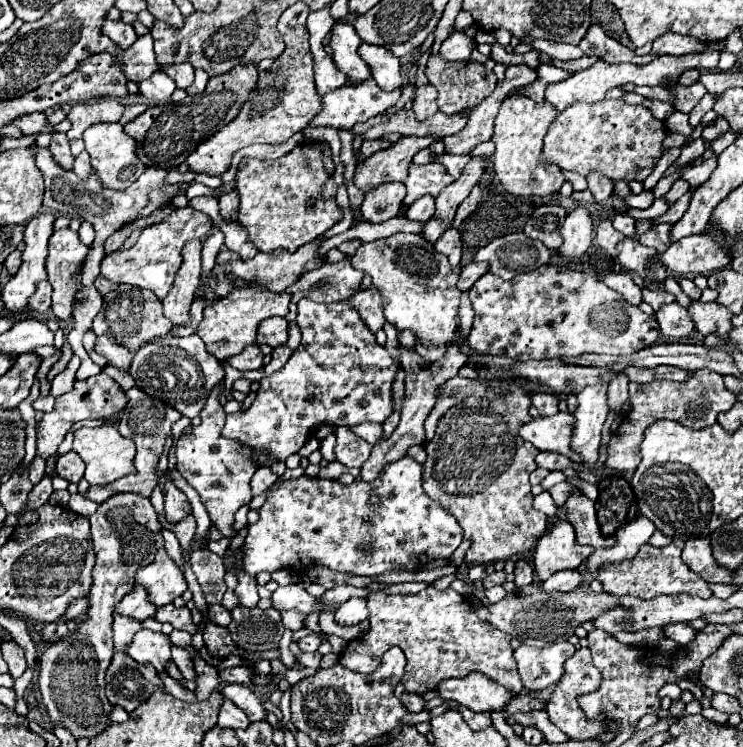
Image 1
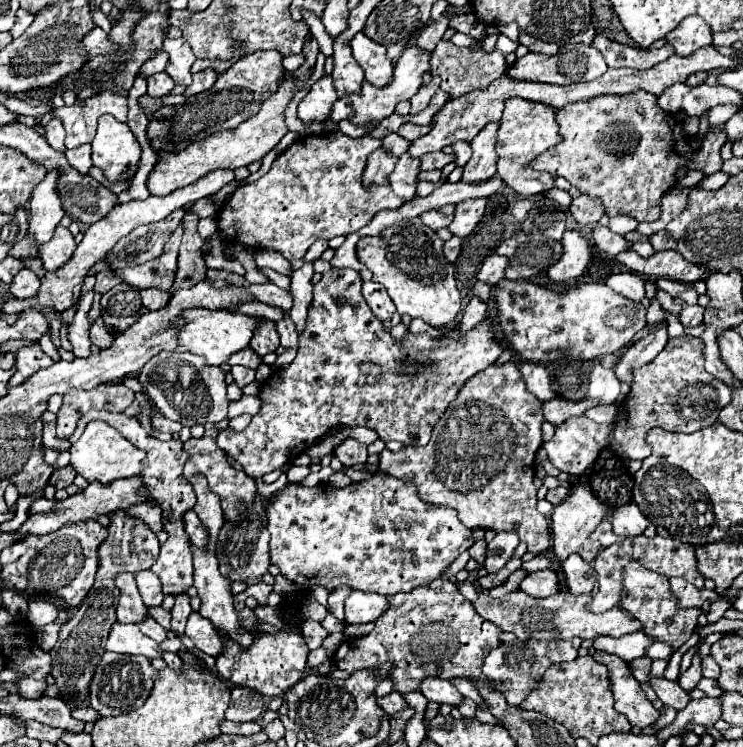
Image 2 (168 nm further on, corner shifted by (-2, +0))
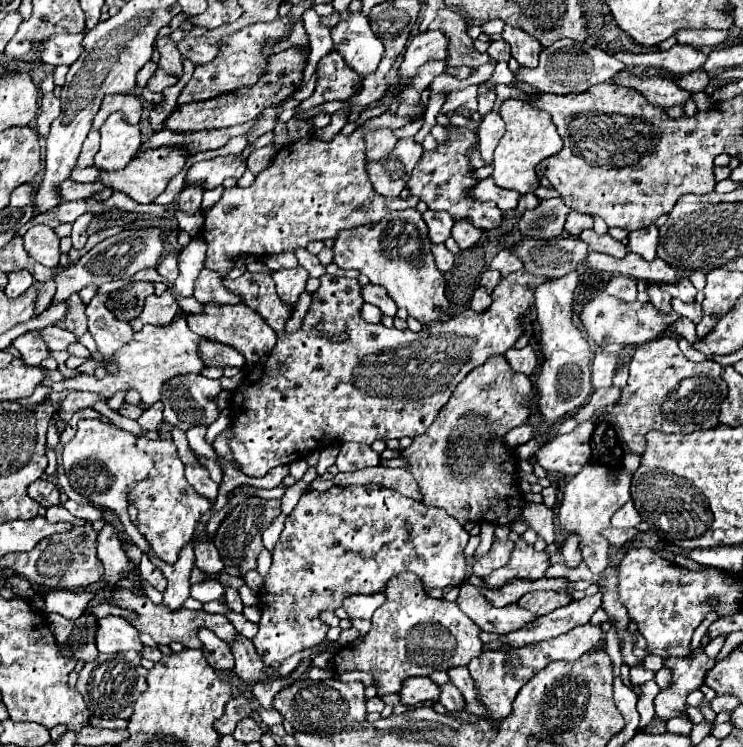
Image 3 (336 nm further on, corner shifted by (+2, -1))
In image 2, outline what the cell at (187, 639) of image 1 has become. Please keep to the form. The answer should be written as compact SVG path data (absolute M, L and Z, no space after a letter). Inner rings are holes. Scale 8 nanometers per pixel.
M186 593L176 595L176 605L172 607L170 613L172 613L172 621L170 621L172 631L174 631L176 635L184 635L186 619L188 619L188 615L192 613L192 609L190 609L190 599L188 599Z

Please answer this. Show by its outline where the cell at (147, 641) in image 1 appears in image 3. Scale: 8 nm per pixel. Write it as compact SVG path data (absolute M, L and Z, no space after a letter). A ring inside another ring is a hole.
M122 616L100 618L96 648L104 654L116 654L116 652L126 652L126 650L142 652L140 632Z

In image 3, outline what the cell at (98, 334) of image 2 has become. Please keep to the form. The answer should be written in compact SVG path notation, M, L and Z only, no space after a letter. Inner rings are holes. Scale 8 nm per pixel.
M72 294L68 300L68 312L66 312L66 320L64 326L74 334L74 336L82 336L84 332L88 332L88 318L86 318L86 306L80 300L78 294Z

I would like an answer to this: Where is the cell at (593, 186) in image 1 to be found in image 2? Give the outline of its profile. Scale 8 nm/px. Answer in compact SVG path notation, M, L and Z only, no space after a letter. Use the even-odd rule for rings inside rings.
M576 197L570 205L570 211L574 215L574 219L582 225L592 225L592 223L598 223L604 209L602 205L598 205L598 201L590 201L590 197Z

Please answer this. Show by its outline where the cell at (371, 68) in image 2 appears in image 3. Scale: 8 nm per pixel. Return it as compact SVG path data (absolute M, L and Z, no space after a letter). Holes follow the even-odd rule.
M350 12L346 20L338 22L332 28L332 40L346 64L362 78L378 68L384 54L384 44L374 36L368 18L362 12Z

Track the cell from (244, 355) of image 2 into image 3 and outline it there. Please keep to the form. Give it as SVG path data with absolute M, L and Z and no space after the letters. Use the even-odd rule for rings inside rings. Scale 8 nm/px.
M204 340L200 344L198 354L202 356L204 366L220 366L220 368L236 366L236 368L242 368L246 362L238 350L232 350L226 344L218 344L218 342L210 342L210 340Z

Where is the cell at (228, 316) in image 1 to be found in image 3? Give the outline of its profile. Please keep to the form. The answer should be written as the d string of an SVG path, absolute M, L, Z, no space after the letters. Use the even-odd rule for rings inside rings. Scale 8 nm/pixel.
M182 314L180 318L176 318L172 324L168 326L144 326L140 332L134 334L134 338L124 344L112 360L118 366L116 374L106 374L104 378L96 378L96 376L88 376L86 372L74 376L74 378L64 378L56 384L52 384L54 392L70 392L70 390L88 390L98 394L104 400L110 400L116 392L128 392L128 390L138 390L142 394L142 400L146 406L152 406L154 402L160 400L160 392L162 386L178 376L178 374L200 374L204 370L204 362L198 356L198 342L204 340L198 334L194 334L188 328L186 322L186 314Z

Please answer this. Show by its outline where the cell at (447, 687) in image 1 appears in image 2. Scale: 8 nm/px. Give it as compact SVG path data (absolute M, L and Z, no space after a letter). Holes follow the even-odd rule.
M428 677L426 681L422 681L422 685L418 687L418 691L428 699L428 701L436 701L436 703L448 703L452 707L458 707L462 703L462 695L458 693L458 689L454 689L452 681L442 681L442 679L434 679Z

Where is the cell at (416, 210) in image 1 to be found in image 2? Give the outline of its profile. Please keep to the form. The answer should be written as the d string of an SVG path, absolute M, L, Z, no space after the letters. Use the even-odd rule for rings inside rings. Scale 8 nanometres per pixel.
M444 205L440 209L432 209L432 211L426 211L420 215L422 223L428 225L430 229L438 231L442 227L448 227L450 221L454 219L454 205Z

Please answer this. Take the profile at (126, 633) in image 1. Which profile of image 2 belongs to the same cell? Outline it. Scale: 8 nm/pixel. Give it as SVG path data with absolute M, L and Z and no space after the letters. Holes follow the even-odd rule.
M120 573L116 577L116 587L120 589L120 601L118 601L118 621L120 623L134 623L140 625L148 617L148 609L142 603L142 597L136 589L136 581L132 573Z

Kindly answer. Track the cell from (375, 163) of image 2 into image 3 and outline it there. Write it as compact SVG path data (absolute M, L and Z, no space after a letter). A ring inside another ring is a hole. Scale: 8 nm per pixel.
M390 128L370 130L362 138L366 142L366 158L368 160L380 160L380 158L384 158L386 154L390 154L390 150L398 142L398 138L392 134Z

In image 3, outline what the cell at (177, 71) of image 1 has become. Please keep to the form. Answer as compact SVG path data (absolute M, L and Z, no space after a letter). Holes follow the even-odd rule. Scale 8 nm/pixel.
M170 36L158 38L156 40L156 50L160 52L158 66L172 76L182 76L182 56L180 56L176 44L172 42L172 38Z

